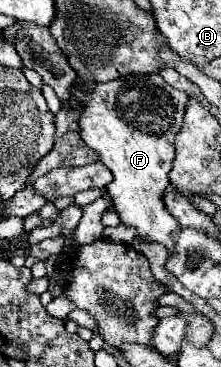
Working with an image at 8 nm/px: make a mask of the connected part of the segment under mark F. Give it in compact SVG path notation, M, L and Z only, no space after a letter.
M160 74L126 76L104 84L82 80L76 82L92 90L90 94L74 92L74 98L84 102L84 112L80 118L82 138L100 154L102 162L114 174L114 180L106 188L112 196L120 222L134 228L142 242L166 246L172 256L176 248L172 232L180 230L180 224L168 212L162 198L170 186L168 174L176 156L174 134L180 130L188 94L174 90Z

